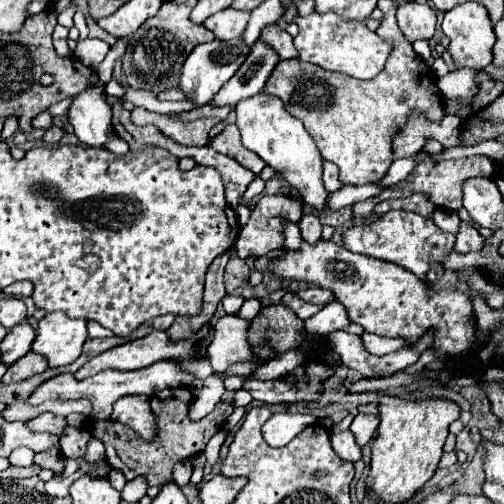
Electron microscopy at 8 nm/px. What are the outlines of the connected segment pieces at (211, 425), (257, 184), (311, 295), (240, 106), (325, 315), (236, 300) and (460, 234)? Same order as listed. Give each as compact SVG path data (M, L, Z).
M227 391L223 395L223 399L215 405L211 415L203 417L197 423L193 423L187 417L187 407L191 403L191 397L187 397L185 401L175 399L175 397L169 397L169 399L161 401L161 399L155 397L151 401L151 409L153 409L153 415L155 415L155 439L151 439L151 441L141 439L141 435L135 433L130 427L113 421L113 419L89 421L87 429L93 437L97 437L105 445L105 449L107 449L105 461L109 463L111 469L121 471L127 481L135 479L137 475L145 475L149 485L161 487L163 483L171 481L171 471L173 471L173 465L177 461L193 459L195 455L203 453L207 441L215 435L215 427L221 427L225 423L225 419L233 413L233 405L231 405L233 395L235 395L233 391Z
M257 177L257 179L253 179L249 185L247 185L247 191L245 191L245 199L247 201L251 201L251 199L255 199L257 195L261 195L261 191L263 191L263 187L265 187L265 181L261 179L261 177Z
M307 287L307 289L297 289L295 295L299 295L307 303L329 303L333 299L333 293L323 287Z
M265 93L239 101L235 107L235 113L237 113L237 127L241 131L243 145L249 151L257 153L273 171L281 173L283 179L299 191L303 203L321 215L327 207L327 195L325 195L327 191L325 191L323 179L321 179L323 163L321 163L321 155L319 155L313 139L309 137L309 133L303 127L303 123L299 123L299 119L295 119L293 115L287 113L287 109L283 107L283 101L279 97L265 95Z
M331 301L317 315L313 315L311 319L305 321L305 329L309 333L317 333L317 335L327 335L329 331L337 331L347 325L349 325L347 309L343 309L343 305L339 301Z
M225 295L223 297L223 307L225 307L225 313L237 313L243 305L243 297L241 295Z
M461 221L461 225L459 225L459 231L457 231L457 235L455 235L455 251L457 253L471 253L471 251L479 251L481 247L483 247L483 237L479 235L479 231L471 225L471 223L467 223L467 221Z

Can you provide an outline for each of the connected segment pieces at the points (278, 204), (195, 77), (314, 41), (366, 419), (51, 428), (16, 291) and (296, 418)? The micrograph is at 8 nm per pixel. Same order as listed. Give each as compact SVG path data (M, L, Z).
M265 195L261 199L257 199L255 203L255 209L251 211L251 217L247 221L247 225L241 227L239 231L239 239L235 243L235 249L237 249L237 255L241 259L247 259L247 257L263 257L275 249L281 249L283 247L283 241L285 241L285 233L283 233L283 223L289 221L289 223L297 223L301 219L301 201L289 197L289 195Z
M243 37L233 39L229 43L225 43L225 41L211 41L211 43L197 45L191 51L191 55L187 57L187 61L185 61L183 69L181 69L179 87L185 91L187 101L191 101L197 107L209 103L213 99L213 95L221 89L221 85L227 83L235 75L235 71L243 65L243 61L249 55L249 51L251 51L251 47L243 45Z
M311 13L307 17L295 17L295 23L299 27L299 35L293 39L293 43L299 51L299 59L313 63L321 69L339 71L357 79L375 77L383 69L393 49L391 41L385 41L377 33L369 31L365 23L339 19L339 15L335 13Z
M363 413L355 415L349 429L355 435L355 441L359 443L359 447L365 447L371 441L377 425L379 425L379 417L375 417L375 415L363 415Z
M45 413L45 415L39 415L31 421L27 421L27 425L33 429L33 431L45 431L45 433L55 433L55 435L61 435L63 429L65 429L65 417L57 417L53 413Z
M19 281L7 286L3 289L3 293L17 298L21 296L31 297L33 289L33 284L30 281Z
M273 413L263 425L263 437L271 447L285 447L293 437L313 423L317 423L317 417L309 413Z

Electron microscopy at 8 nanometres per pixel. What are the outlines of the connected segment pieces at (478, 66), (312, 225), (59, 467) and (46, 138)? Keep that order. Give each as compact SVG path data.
M463 3L453 7L451 11L445 13L443 19L443 33L451 39L447 51L455 63L455 69L461 67L471 67L475 71L483 71L491 59L493 59L493 45L495 45L495 33L493 33L493 25L491 19L487 15L487 9L479 3Z
M305 215L301 221L299 221L299 229L301 229L301 237L315 245L317 241L321 241L321 223L319 223L319 217L317 215Z
M53 447L53 449L47 449L47 451L35 453L33 463L37 467L41 467L41 469L51 469L55 475L61 475L63 469L65 469L65 457L63 457L63 453L61 453L59 447Z
M51 127L51 129L47 129L45 131L45 135L43 135L43 143L47 143L47 145L57 145L59 141L61 141L61 137L65 135L65 131L61 129L61 127Z

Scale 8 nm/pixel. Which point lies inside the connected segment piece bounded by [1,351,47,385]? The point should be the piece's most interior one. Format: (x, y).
(32, 364)

